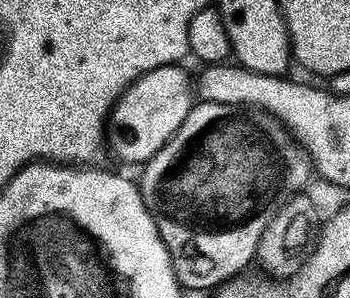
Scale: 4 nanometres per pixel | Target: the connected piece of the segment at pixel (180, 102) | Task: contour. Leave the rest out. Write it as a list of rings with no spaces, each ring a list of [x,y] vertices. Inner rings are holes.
[[[169,63],[160,69],[152,69],[144,73],[110,108],[108,147],[109,150],[111,147],[124,162],[145,164],[146,160],[152,158],[173,137],[176,129],[180,129],[184,117],[188,117],[190,108],[196,102],[196,95],[192,90],[192,75],[189,75],[184,68],[185,66]]]

